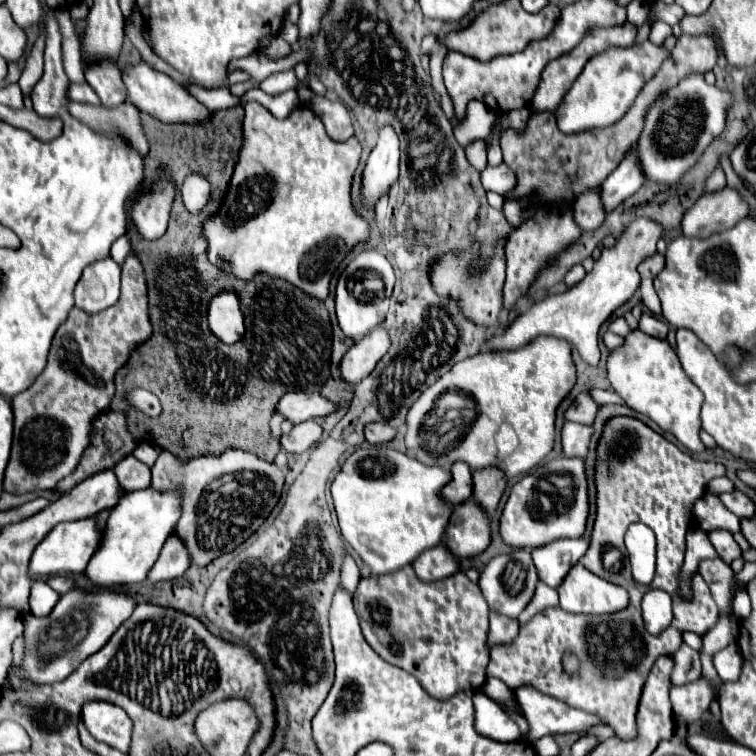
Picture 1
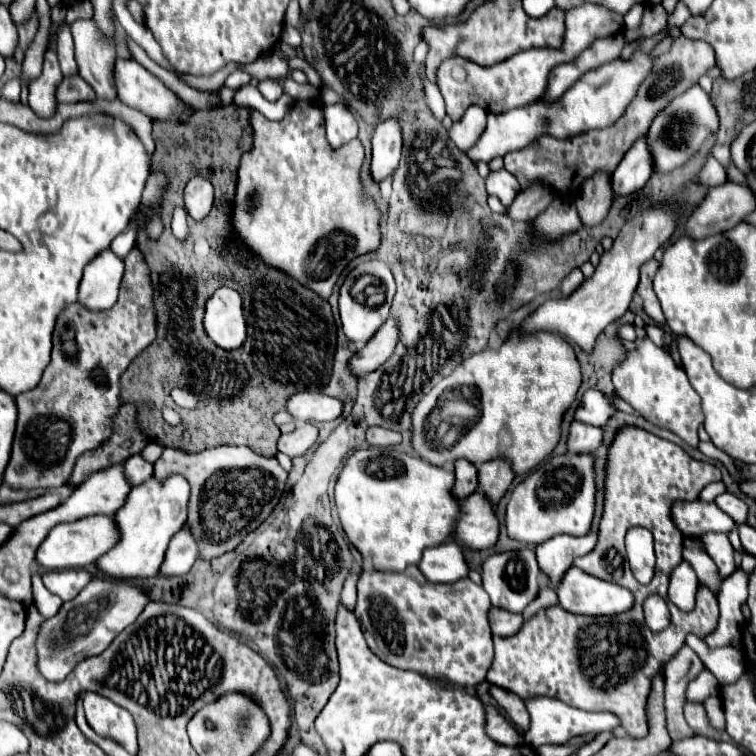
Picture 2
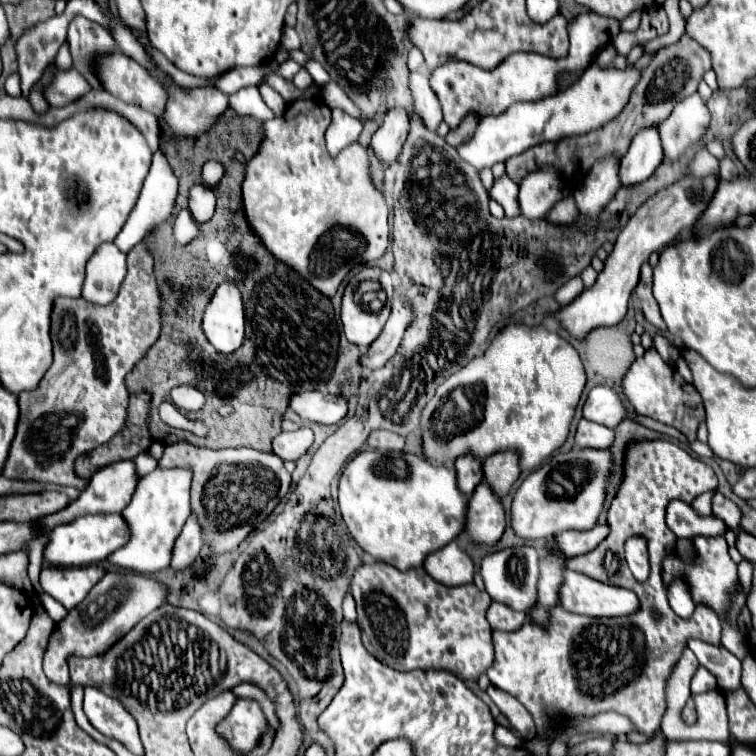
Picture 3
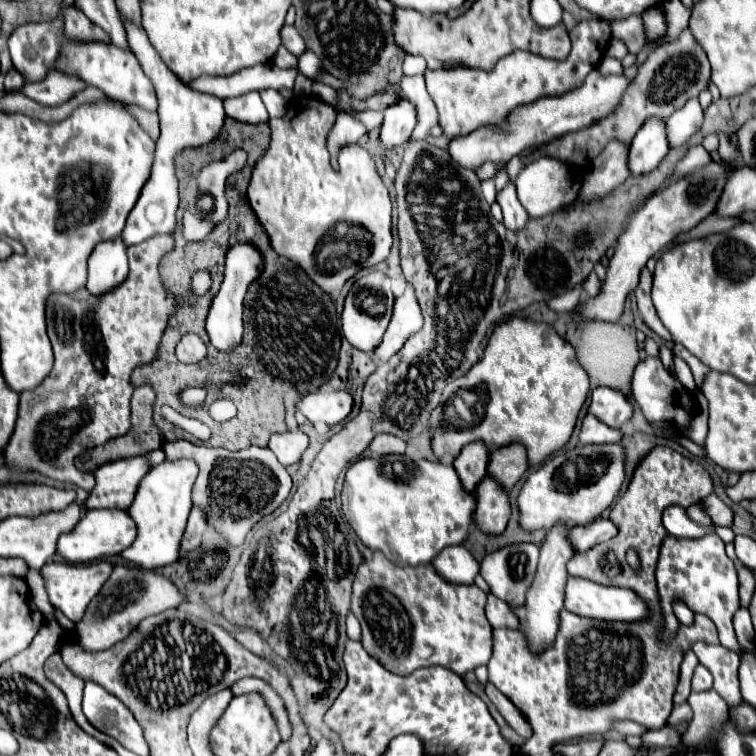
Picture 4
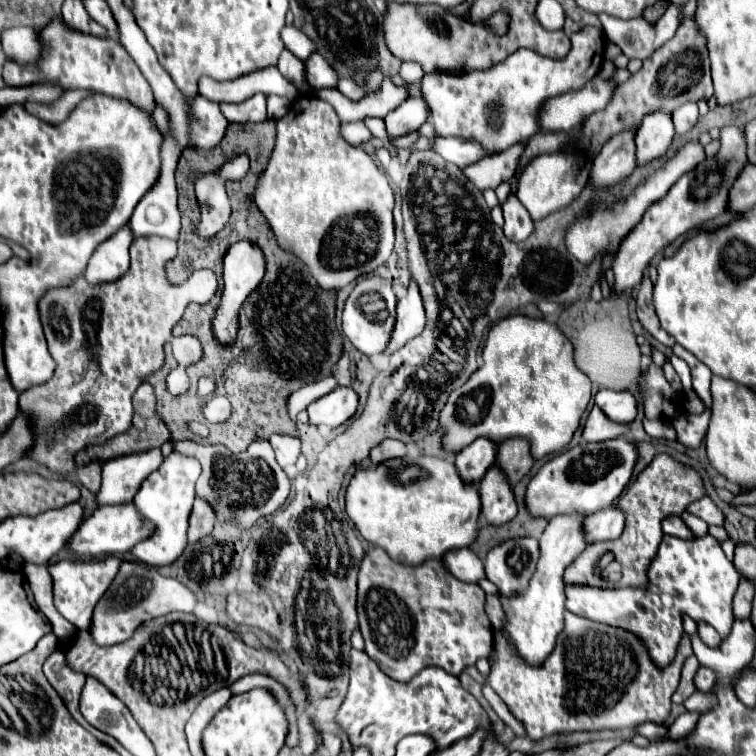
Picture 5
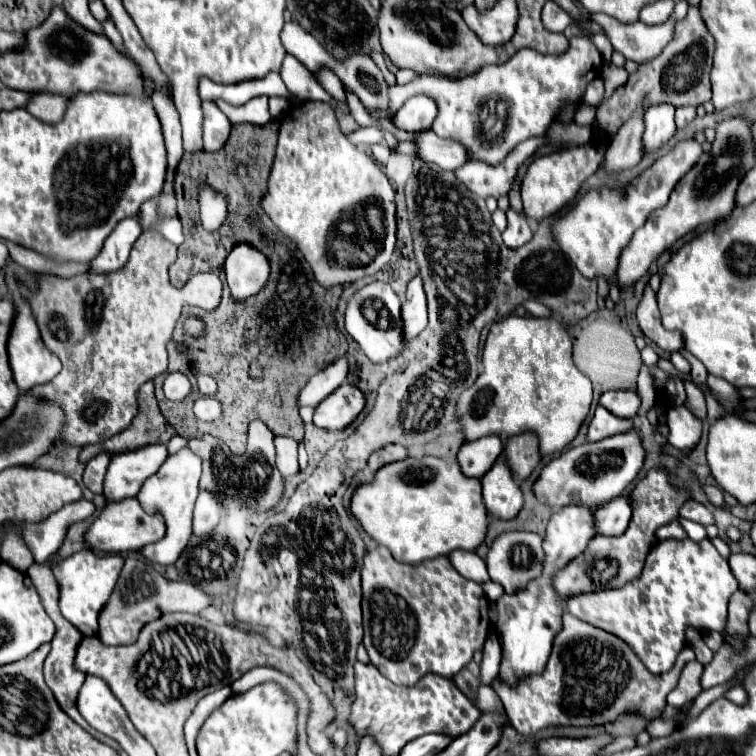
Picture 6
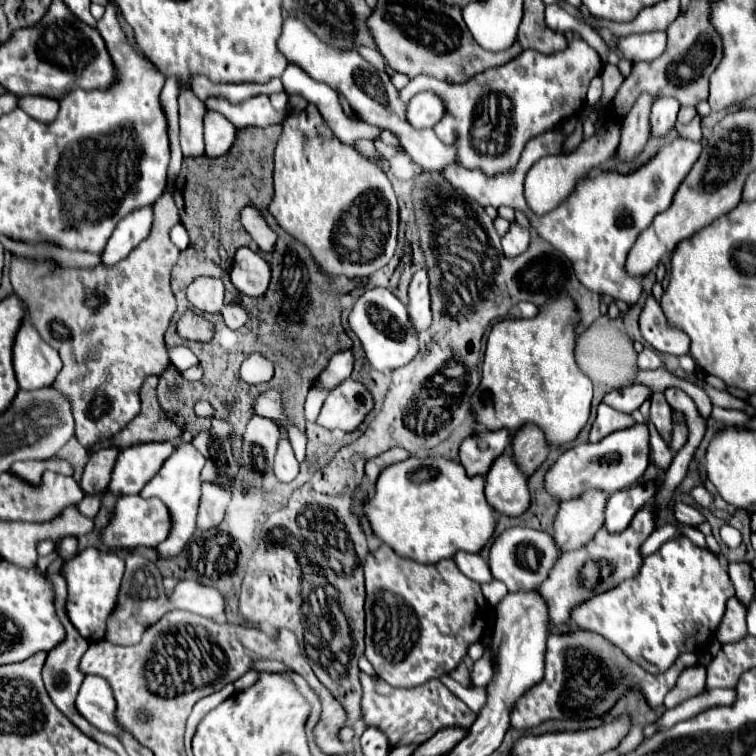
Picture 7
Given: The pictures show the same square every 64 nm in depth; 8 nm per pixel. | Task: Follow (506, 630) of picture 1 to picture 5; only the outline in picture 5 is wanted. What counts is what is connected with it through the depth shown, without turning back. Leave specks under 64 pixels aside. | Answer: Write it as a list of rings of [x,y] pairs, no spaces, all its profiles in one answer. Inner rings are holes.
[[[488,596],[488,598],[486,598],[486,614],[488,614],[488,618],[490,618],[490,622],[492,622],[492,626],[494,626],[496,630],[500,630],[502,624],[506,622],[504,610],[502,610],[500,600],[498,600],[496,596]]]

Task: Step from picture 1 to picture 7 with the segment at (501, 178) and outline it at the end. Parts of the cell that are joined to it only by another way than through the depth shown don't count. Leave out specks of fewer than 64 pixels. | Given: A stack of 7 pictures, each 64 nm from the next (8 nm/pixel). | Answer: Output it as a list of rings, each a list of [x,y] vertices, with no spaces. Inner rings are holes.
[[[512,222],[510,232],[502,238],[502,250],[506,256],[520,256],[530,244],[530,232],[522,230],[516,222]]]

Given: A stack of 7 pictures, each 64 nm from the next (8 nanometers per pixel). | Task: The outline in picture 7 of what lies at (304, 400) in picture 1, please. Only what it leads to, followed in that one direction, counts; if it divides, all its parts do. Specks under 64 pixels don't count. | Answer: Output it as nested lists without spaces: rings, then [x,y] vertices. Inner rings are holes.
[[[348,378],[344,380],[344,384],[338,384],[338,388],[328,394],[318,416],[318,424],[328,430],[354,432],[372,408],[374,400],[366,386]]]

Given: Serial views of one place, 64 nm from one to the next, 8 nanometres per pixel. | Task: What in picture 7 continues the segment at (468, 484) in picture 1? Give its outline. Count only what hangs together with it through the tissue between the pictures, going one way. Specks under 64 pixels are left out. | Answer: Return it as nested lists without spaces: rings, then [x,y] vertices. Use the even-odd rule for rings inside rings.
[[[476,430],[470,434],[462,446],[460,446],[460,462],[466,468],[468,476],[486,474],[492,466],[492,462],[510,446],[510,432],[488,432],[488,430]]]

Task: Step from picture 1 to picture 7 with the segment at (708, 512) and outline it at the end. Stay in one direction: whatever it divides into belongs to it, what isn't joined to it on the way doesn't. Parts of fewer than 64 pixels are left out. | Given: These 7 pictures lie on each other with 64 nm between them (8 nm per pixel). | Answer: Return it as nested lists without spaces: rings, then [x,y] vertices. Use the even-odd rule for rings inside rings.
[[[672,524],[658,526],[658,528],[650,534],[650,538],[640,546],[640,556],[642,556],[642,558],[650,556],[650,554],[656,552],[666,540],[672,540],[674,536],[678,536],[678,528],[676,528],[676,526],[672,526]]]

